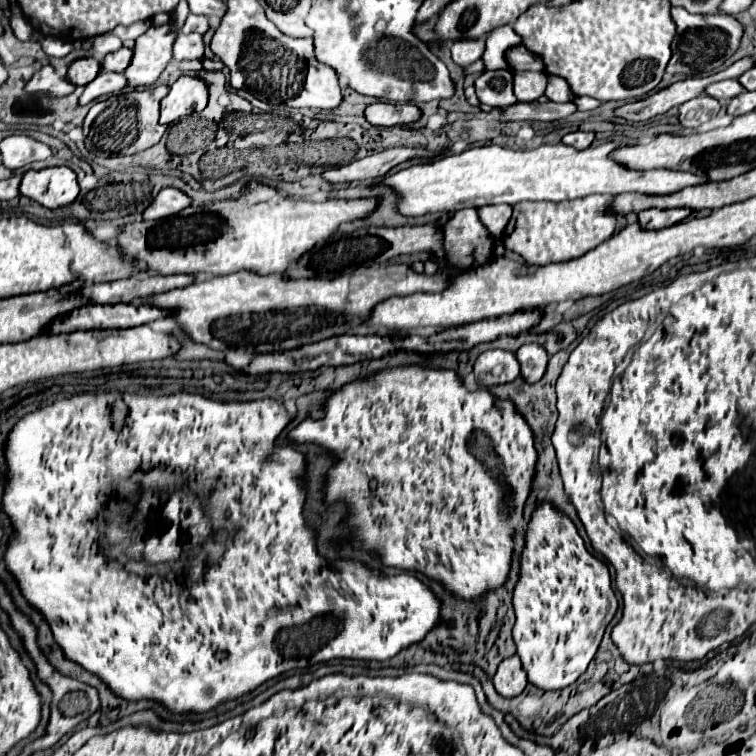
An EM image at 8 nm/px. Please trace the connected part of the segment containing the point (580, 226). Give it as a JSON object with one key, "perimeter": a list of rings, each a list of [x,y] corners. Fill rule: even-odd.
{"perimeter":[[[592,194],[586,198],[560,203],[519,202],[514,206],[514,214],[508,228],[504,230],[504,246],[508,250],[518,252],[528,264],[538,266],[578,258],[614,234],[618,220],[606,212],[612,198],[614,196]]]}

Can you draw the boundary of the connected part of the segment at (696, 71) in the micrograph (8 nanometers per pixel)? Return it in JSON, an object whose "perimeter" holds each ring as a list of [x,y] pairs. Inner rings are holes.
{"perimeter":[[[672,8],[672,20],[676,22],[676,38],[672,40],[672,60],[668,62],[668,74],[682,76],[708,76],[718,70],[738,48],[742,40],[742,24],[734,16],[718,14],[690,14],[684,8]]]}

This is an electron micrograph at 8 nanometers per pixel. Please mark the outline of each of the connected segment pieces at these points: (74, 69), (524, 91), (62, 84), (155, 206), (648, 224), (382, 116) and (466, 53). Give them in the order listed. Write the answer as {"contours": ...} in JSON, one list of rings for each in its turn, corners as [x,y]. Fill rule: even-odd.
{"contours":[[[[78,58],[68,66],[66,78],[70,78],[76,86],[84,86],[86,82],[92,82],[100,72],[100,62],[94,58]]],[[[514,72],[514,94],[518,102],[536,102],[540,96],[544,96],[544,90],[544,72]]],[[[50,64],[36,70],[30,82],[26,84],[26,92],[42,92],[46,96],[66,96],[66,94],[72,94],[74,88],[76,86],[70,84],[66,78],[56,76]]],[[[164,188],[156,200],[144,210],[144,220],[160,220],[166,216],[178,214],[182,208],[188,208],[192,204],[192,198],[184,194],[178,188]]],[[[672,208],[672,210],[644,210],[638,214],[638,222],[642,230],[662,230],[682,222],[690,214],[688,208]]],[[[376,102],[366,108],[366,120],[374,126],[404,126],[420,118],[420,110],[414,104],[390,104]]],[[[478,38],[478,40],[460,40],[452,44],[452,60],[466,70],[470,64],[474,64],[478,58],[482,58],[484,54],[484,42],[486,38]]]]}

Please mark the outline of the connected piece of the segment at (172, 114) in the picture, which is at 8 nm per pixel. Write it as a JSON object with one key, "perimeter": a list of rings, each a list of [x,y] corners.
{"perimeter":[[[180,76],[162,100],[160,122],[172,124],[192,112],[202,112],[208,104],[208,88],[200,76]]]}

